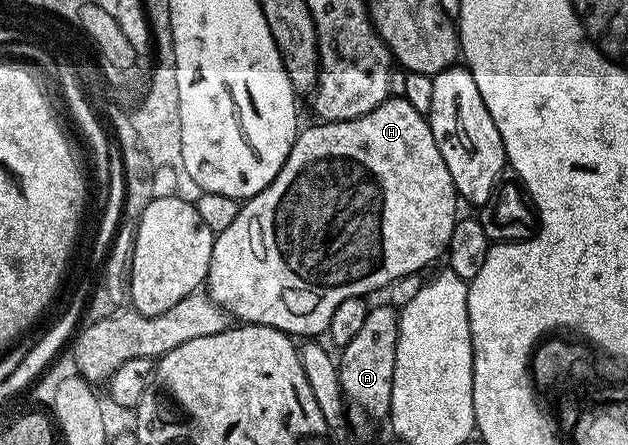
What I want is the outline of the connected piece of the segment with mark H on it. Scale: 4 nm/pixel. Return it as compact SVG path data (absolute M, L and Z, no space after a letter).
M391 98L360 118L314 122L311 128L303 127L299 131L274 181L263 192L239 207L236 219L232 226L228 226L228 230L215 235L210 273L206 275L205 287L210 299L217 302L235 321L272 326L291 338L318 338L321 332L323 335L329 329L332 313L336 306L340 306L340 302L344 302L344 298L364 298L372 290L388 286L388 282L396 282L396 278L421 273L421 268L428 267L437 256L439 259L450 245L452 230L460 218L458 204L458 191L452 182L452 174L448 174L448 166L444 166L444 158L440 158L440 146L436 146L436 138L432 138L430 121L420 110L416 110L416 106L412 106L412 102L404 98Z

